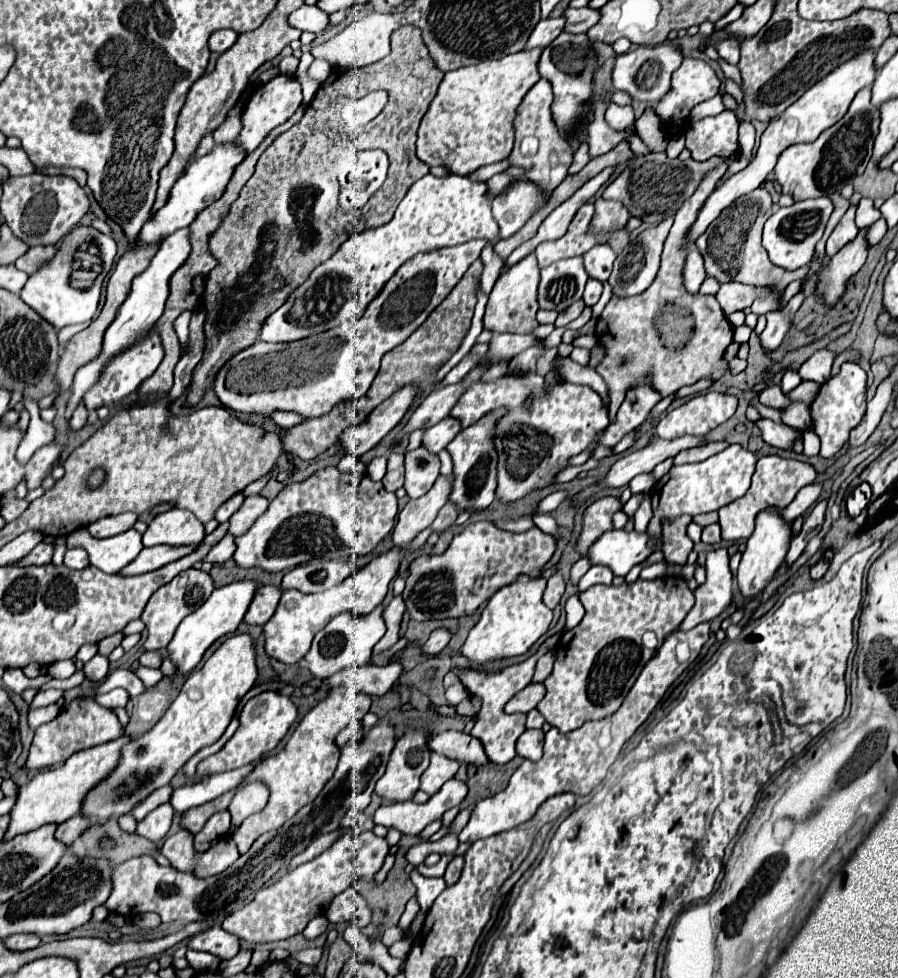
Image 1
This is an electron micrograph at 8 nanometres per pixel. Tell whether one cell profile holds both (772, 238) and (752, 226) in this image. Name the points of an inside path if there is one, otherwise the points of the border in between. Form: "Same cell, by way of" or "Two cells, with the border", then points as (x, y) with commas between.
Two cells, with the border (774, 209), (774, 213), (767, 219), (762, 232), (762, 244), (767, 250), (769, 259), (777, 267), (791, 271), (812, 262)

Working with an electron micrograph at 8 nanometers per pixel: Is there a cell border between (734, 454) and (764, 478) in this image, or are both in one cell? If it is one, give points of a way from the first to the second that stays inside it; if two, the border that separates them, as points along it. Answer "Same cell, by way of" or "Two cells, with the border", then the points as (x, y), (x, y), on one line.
Two cells, with the border (718, 512), (725, 505), (730, 505), (733, 501), (740, 499), (747, 493), (752, 483), (752, 476), (754, 475), (758, 458)

